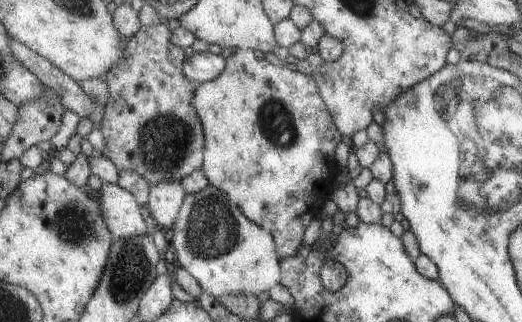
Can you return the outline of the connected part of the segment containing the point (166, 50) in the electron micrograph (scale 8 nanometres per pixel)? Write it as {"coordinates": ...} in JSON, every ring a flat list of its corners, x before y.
{"coordinates":[[167,25,143,26,125,48,123,60,103,75,108,84,109,96,101,120,101,132,105,139,103,156,109,158,119,170,137,172,150,185,183,180,195,168,203,164,205,150,205,133,202,117,195,110,193,98,200,83,187,80,185,64,187,57,183,49,171,40,173,31]]}

